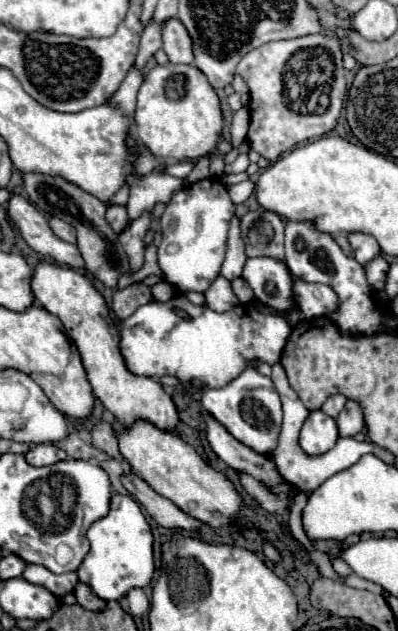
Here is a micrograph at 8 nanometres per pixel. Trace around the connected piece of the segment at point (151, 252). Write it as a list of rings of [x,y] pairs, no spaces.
[[[149,245],[145,251],[145,265],[137,271],[137,279],[145,279],[147,275],[157,275],[163,277],[163,271],[159,269],[159,261],[157,261],[157,247]]]

